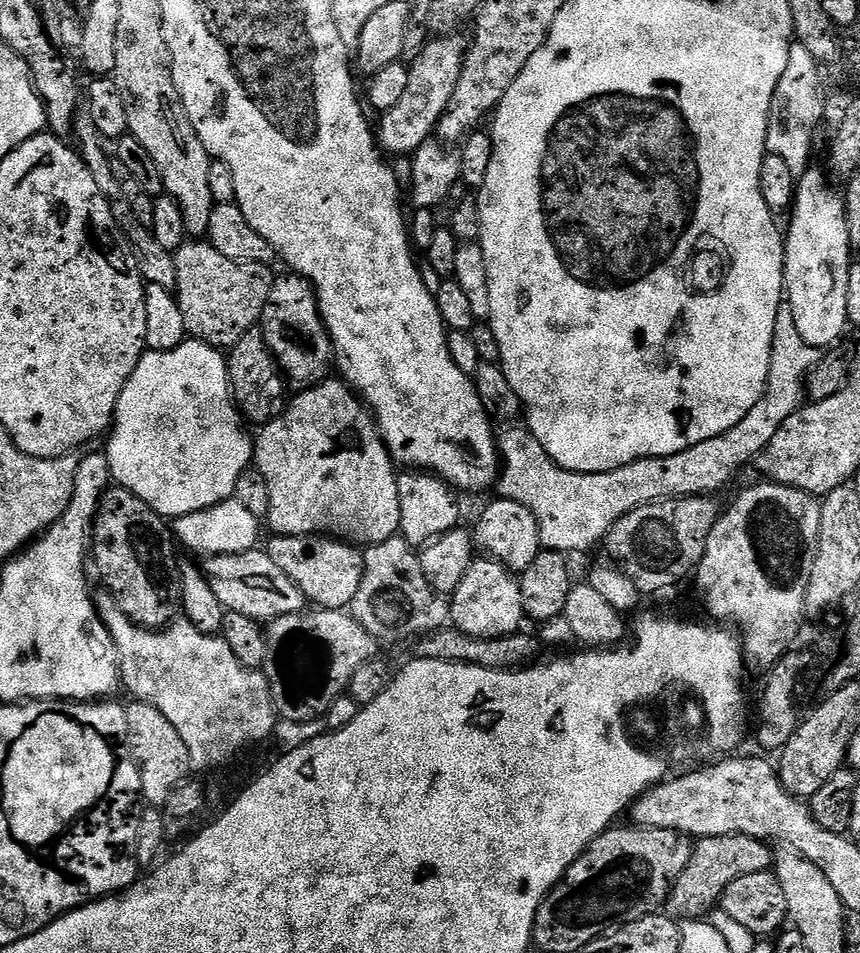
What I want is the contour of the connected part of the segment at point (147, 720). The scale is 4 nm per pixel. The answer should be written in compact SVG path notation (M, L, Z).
M132 702L132 705L129 703L127 707L124 709L124 713L126 714L126 722L128 723L128 743L127 747L129 749L132 748L132 756L136 759L136 764L140 767L140 788L139 791L142 793L144 791L144 796L148 799L147 803L152 806L162 806L166 802L166 798L170 798L170 794L178 785L185 783L186 777L184 776L187 772L190 772L190 754L186 750L186 742L182 742L182 734L178 734L178 730L174 730L174 726L170 726L170 721L166 719L166 714L162 714L162 710L158 710L154 706L150 706L149 704L142 704L139 702Z

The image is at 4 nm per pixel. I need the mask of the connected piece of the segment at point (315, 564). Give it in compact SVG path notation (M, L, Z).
M273 535L271 539L266 545L268 556L274 558L278 570L298 586L309 605L320 610L344 610L354 602L364 569L364 554L357 545L318 535Z

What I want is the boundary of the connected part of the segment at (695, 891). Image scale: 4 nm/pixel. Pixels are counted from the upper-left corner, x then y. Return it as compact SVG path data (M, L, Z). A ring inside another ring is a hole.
M706 836L697 839L690 854L690 862L686 862L686 870L682 870L668 895L667 915L680 922L707 917L719 905L730 882L738 882L738 878L746 874L769 871L773 864L773 849L762 840L749 836Z

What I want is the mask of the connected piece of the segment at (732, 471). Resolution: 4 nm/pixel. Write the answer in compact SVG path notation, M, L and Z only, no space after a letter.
M781 306L778 310L778 322L774 322L774 342L770 354L770 374L768 375L768 387L764 389L764 395L754 405L746 418L738 422L726 434L718 434L718 438L710 438L706 442L698 442L698 446L690 446L690 450L682 450L678 454L669 456L651 456L630 462L618 470L609 472L571 472L565 468L559 468L546 454L542 442L534 438L527 427L512 428L505 436L498 440L502 467L498 477L499 499L522 502L530 514L534 514L534 522L538 522L538 534L540 535L541 549L550 552L588 552L596 543L607 537L608 531L630 510L641 508L644 504L656 504L660 500L681 500L683 496L712 496L719 488L724 488L740 472L743 464L751 465L756 457L778 434L782 422L790 418L802 404L802 357L796 352L796 333L798 326L794 326L794 314L787 306Z

